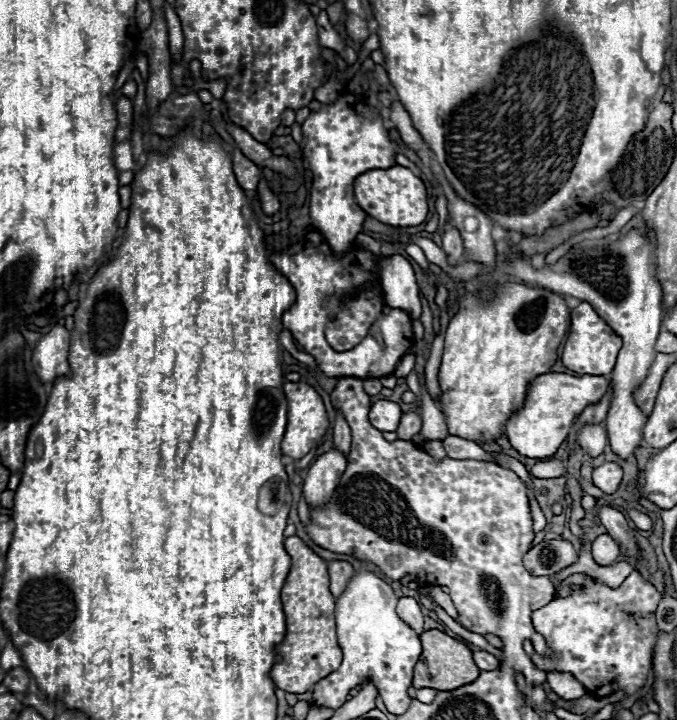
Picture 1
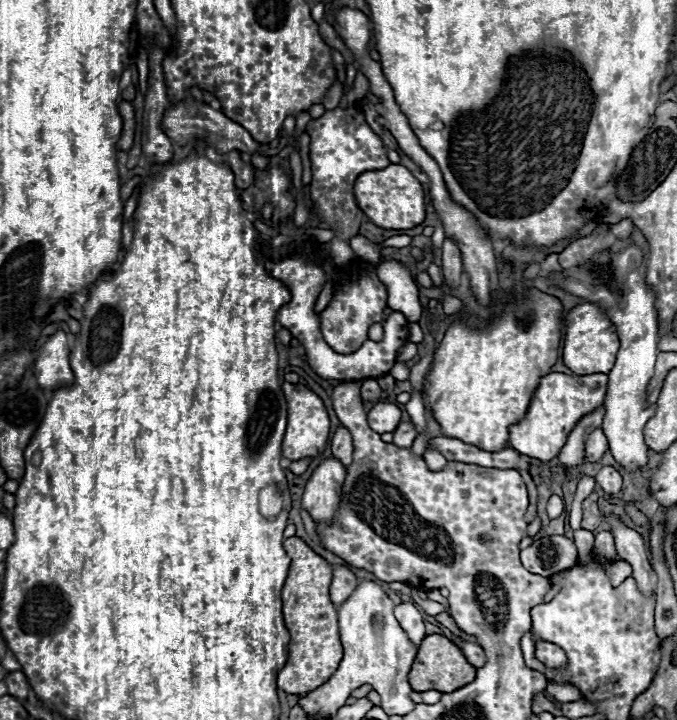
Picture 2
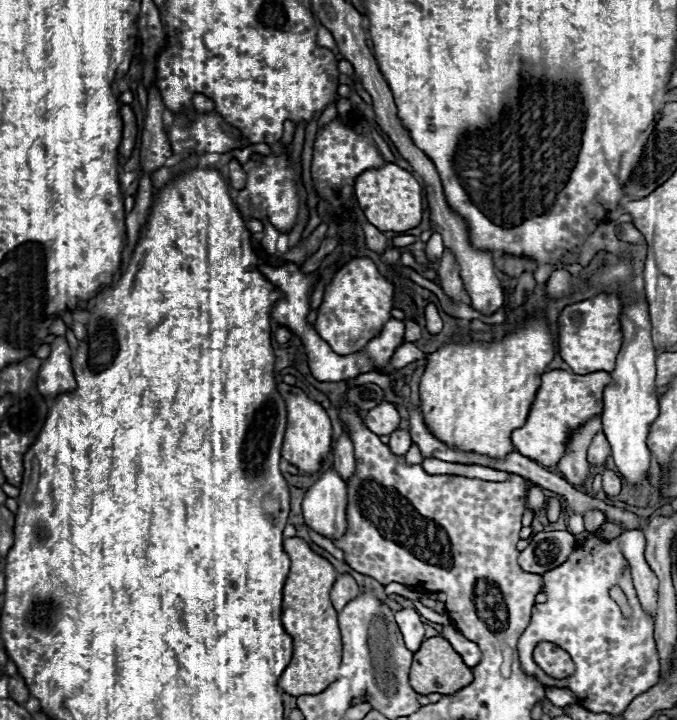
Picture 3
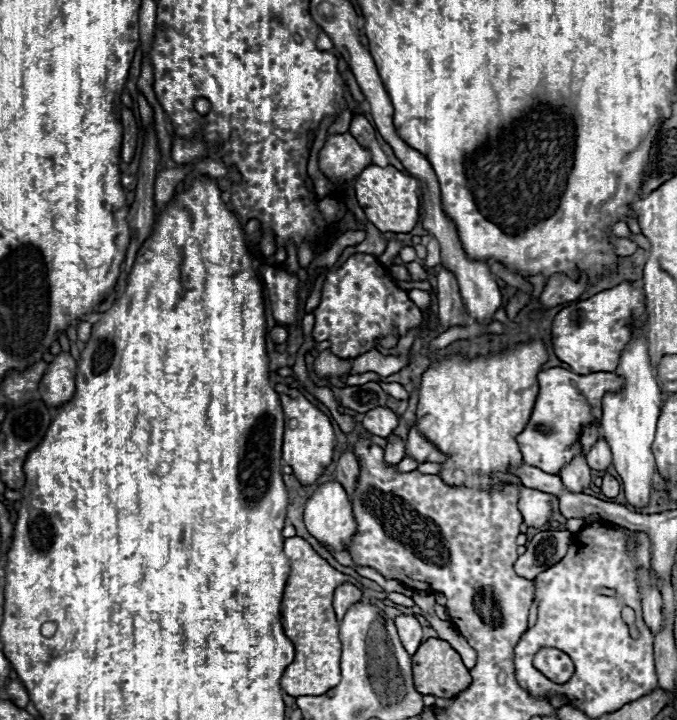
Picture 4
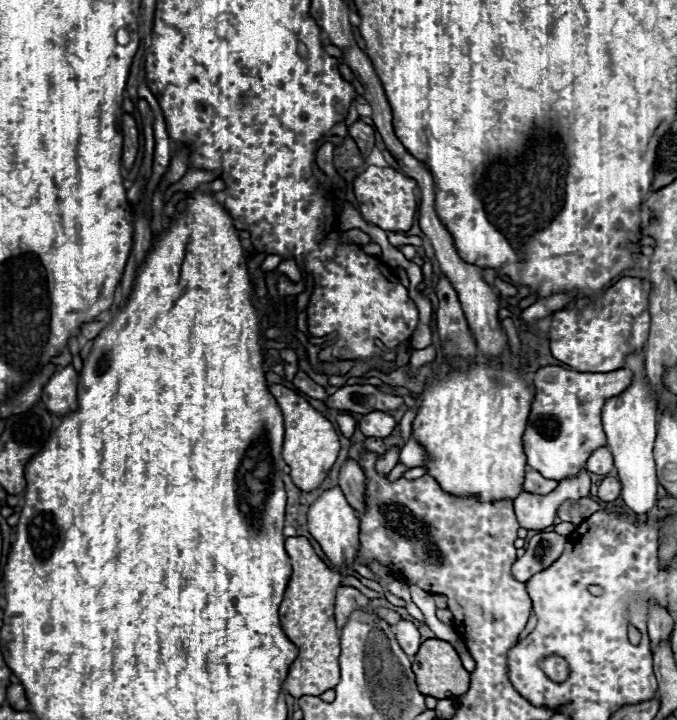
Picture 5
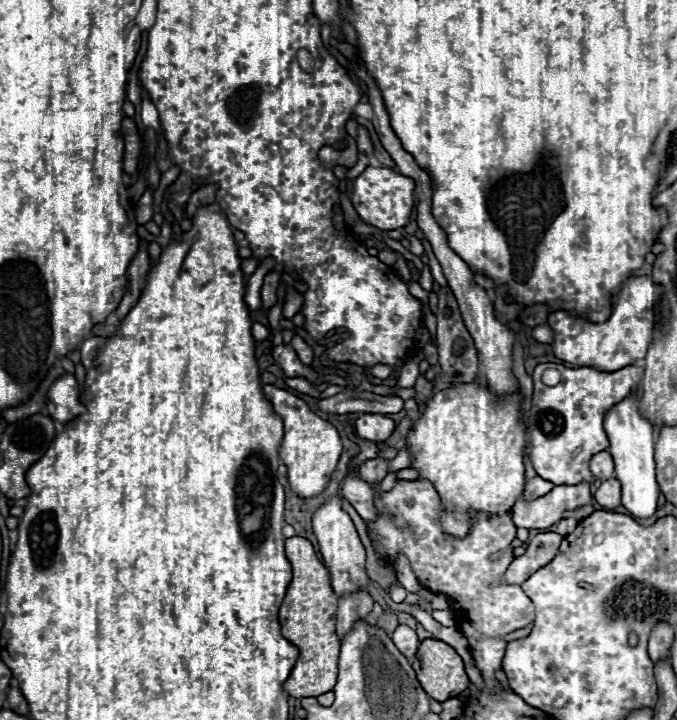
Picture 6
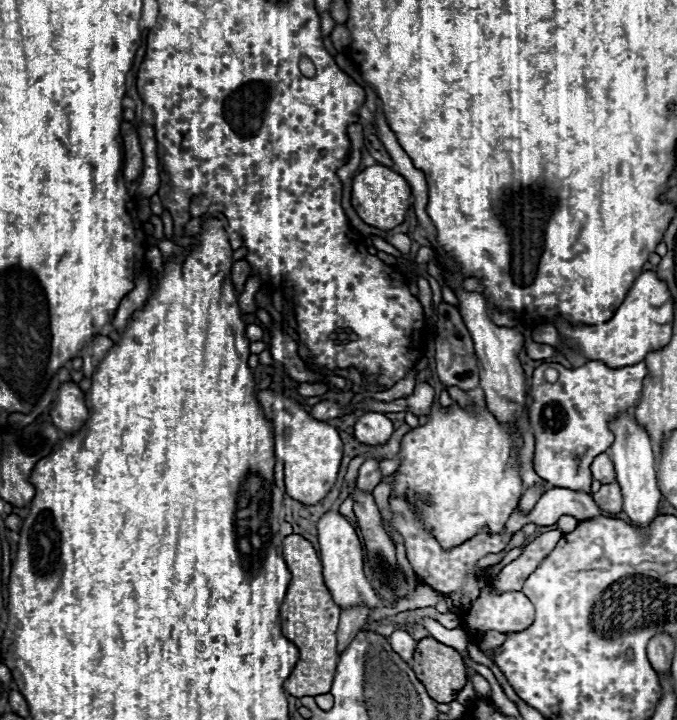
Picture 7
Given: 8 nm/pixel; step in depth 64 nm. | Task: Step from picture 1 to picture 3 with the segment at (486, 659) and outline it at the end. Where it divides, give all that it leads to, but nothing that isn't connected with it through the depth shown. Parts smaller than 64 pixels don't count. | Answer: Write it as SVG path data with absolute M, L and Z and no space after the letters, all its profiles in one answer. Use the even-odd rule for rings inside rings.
M442 626L442 636L454 646L454 650L464 658L464 662L470 668L474 668L480 662L480 648L474 642L466 640L454 626Z

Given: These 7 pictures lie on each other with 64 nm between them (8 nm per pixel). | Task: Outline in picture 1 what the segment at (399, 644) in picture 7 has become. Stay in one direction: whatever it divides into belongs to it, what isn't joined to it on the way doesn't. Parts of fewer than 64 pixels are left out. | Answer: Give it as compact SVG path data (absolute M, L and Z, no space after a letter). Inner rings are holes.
M402 596L400 600L398 600L398 606L396 606L396 612L398 612L398 616L416 632L416 634L422 634L424 630L422 630L422 624L424 624L424 614L422 614L422 610L420 610L420 604L418 604L418 600L414 600L414 598L406 598L406 596Z

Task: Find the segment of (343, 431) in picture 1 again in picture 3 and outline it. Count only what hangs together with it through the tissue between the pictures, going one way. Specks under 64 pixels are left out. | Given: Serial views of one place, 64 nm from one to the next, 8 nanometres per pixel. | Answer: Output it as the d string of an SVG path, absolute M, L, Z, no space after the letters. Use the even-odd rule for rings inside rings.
M342 432L334 442L332 454L334 454L334 468L338 470L338 474L342 474L344 480L348 480L350 474L354 474L354 448L346 432Z

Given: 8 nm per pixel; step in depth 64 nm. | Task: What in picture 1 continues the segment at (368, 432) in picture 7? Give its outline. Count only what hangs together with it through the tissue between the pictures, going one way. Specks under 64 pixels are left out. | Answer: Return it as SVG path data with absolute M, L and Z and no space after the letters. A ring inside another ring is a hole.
M378 400L370 408L370 422L374 428L382 432L396 432L400 424L400 416L402 416L400 406L390 400Z

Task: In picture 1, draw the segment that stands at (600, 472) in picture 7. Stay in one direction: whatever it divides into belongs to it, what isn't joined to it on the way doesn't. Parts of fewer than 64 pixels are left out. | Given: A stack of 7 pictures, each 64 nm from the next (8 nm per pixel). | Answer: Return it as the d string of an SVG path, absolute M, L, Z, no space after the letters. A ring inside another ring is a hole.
M584 424L578 428L578 444L584 448L586 456L598 456L608 442L606 430L602 424Z

